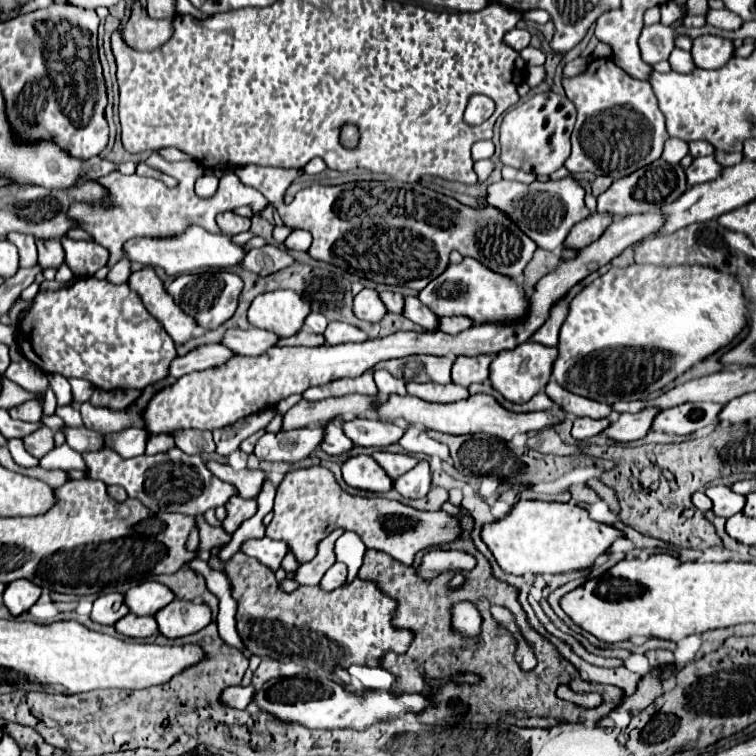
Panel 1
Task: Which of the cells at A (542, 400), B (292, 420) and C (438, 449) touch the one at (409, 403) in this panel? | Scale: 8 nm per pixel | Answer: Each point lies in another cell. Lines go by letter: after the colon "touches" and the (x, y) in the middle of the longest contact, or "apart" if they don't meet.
A: touches (536, 410)
B: touches (380, 405)
C: touches (418, 426)

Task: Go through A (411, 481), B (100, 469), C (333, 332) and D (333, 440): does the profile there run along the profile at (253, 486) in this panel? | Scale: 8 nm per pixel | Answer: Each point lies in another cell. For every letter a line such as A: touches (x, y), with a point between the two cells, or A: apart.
A: apart
B: touches (221, 478)
C: apart
D: apart

